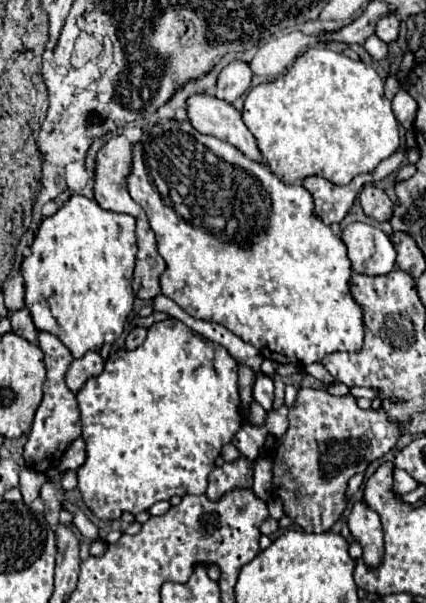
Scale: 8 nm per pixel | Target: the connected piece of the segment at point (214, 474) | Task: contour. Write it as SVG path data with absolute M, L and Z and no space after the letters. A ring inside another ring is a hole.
M239 457L239 461L225 463L223 467L215 467L211 471L205 495L215 501L235 487L251 487L251 485L253 485L253 463L245 457Z

